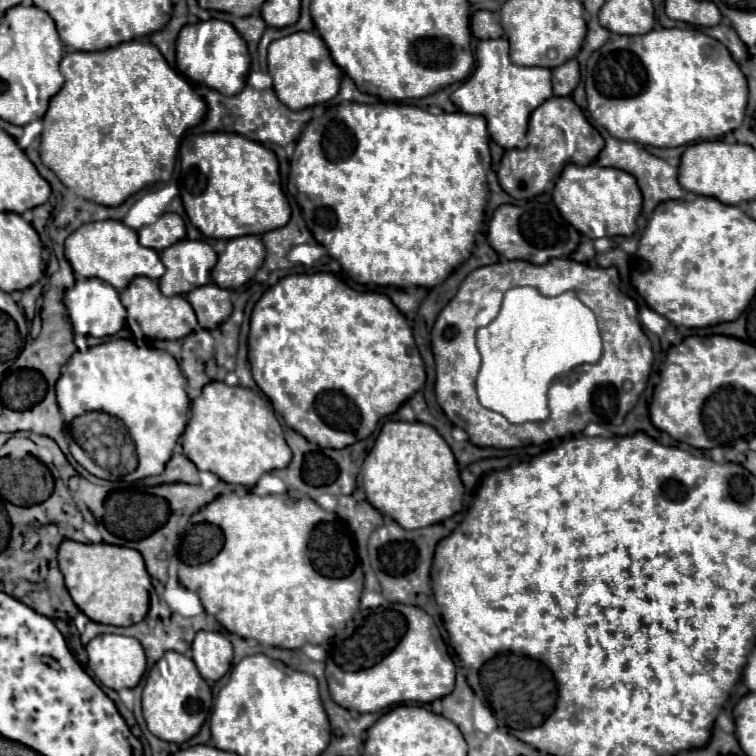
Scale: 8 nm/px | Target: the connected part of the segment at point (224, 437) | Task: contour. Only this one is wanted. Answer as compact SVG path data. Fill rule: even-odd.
M220 381L208 383L202 395L192 401L182 447L186 457L190 457L200 471L210 471L226 483L246 487L254 487L264 473L284 469L292 461L284 431L274 411L260 399L260 395L252 389L230 387Z

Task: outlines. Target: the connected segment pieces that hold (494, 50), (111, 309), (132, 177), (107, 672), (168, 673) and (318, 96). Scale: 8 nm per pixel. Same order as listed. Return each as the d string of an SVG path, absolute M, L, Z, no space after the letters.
M506 37L480 41L476 47L476 71L452 93L452 103L470 115L484 115L494 143L502 149L524 149L530 113L552 97L552 71L544 67L520 67L509 56Z
M78 279L76 285L66 291L64 305L68 309L74 333L80 333L80 335L92 335L98 339L110 337L110 335L118 333L126 321L126 309L120 303L118 291L102 279Z
M126 41L96 53L70 51L64 55L60 71L66 83L60 93L52 97L42 119L44 131L40 157L42 163L50 167L68 189L82 199L116 207L140 189L154 183L164 183L172 177L180 137L186 129L204 119L208 105L192 89L188 79L164 59L156 45Z
M98 635L86 645L86 653L90 653L88 667L94 671L98 681L114 691L124 687L136 687L146 671L146 655L138 639L124 635Z
M168 651L158 661L146 679L142 693L142 713L150 733L170 743L184 743L192 739L212 709L210 685L200 677L194 661L182 653Z
M296 32L273 41L268 48L267 66L274 77L276 97L290 109L306 109L326 103L340 91L342 69L332 61L324 39L315 32Z

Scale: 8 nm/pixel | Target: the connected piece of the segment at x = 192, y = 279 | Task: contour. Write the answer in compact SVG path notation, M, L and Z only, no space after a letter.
M182 239L160 253L166 273L160 277L164 295L186 295L190 289L210 281L210 271L216 265L216 251L204 241Z

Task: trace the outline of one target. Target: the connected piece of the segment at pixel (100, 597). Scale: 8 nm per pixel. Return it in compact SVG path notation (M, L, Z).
M64 541L58 549L58 563L70 597L92 621L126 627L146 617L153 585L146 573L144 559L136 549L108 543L90 545Z

